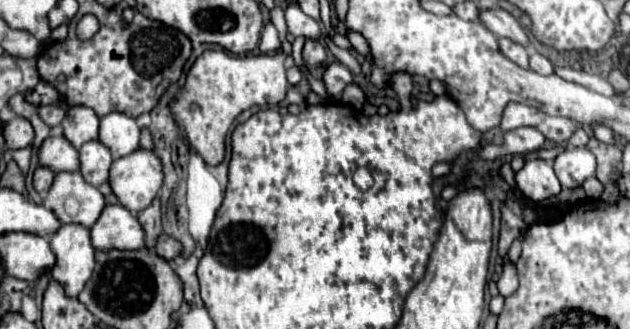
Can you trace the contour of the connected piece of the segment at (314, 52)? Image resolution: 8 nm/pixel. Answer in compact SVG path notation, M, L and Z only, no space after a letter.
M306 39L302 57L304 57L304 63L308 67L322 65L326 61L326 47L324 47L324 43L322 41L310 41L310 39Z

